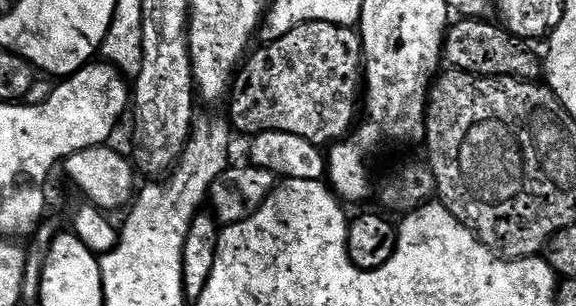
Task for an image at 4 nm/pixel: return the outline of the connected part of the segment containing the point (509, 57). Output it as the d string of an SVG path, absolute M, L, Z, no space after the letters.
M462 17L460 20L454 21L452 25L450 25L446 35L445 35L445 49L443 51L443 58L446 63L452 69L455 70L462 70L463 72L467 72L468 74L477 74L480 78L522 78L524 82L532 83L534 80L540 79L543 74L543 62L542 59L539 57L539 54L536 54L535 51L532 50L530 43L523 38L517 38L514 34L509 33L508 30L505 29L504 26L500 24L494 24L492 26L491 23L485 22L489 20L482 20L481 18L467 18Z

